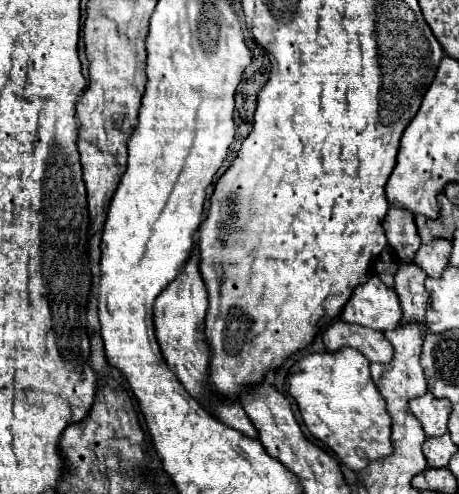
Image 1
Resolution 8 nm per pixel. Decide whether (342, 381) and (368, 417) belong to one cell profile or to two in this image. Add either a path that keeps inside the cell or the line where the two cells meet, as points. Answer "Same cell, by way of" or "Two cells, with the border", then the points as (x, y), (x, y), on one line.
Same cell, by way of (353, 400)

